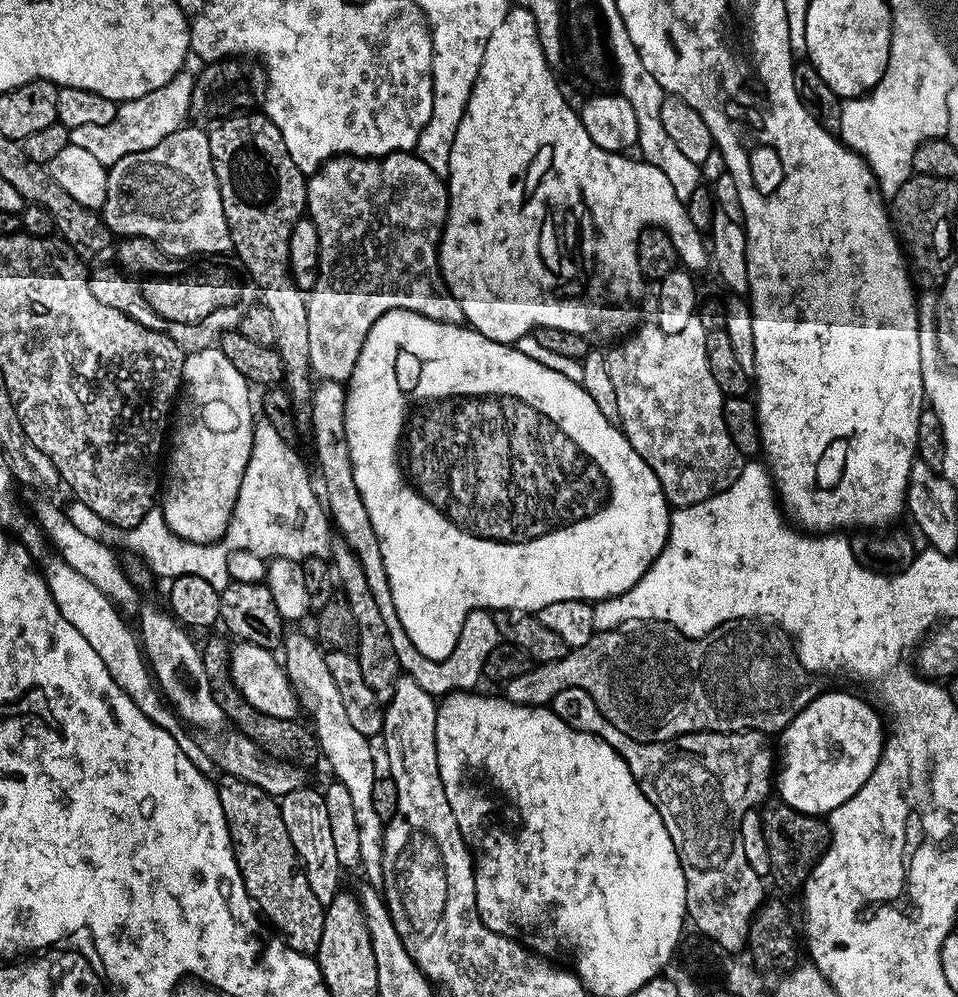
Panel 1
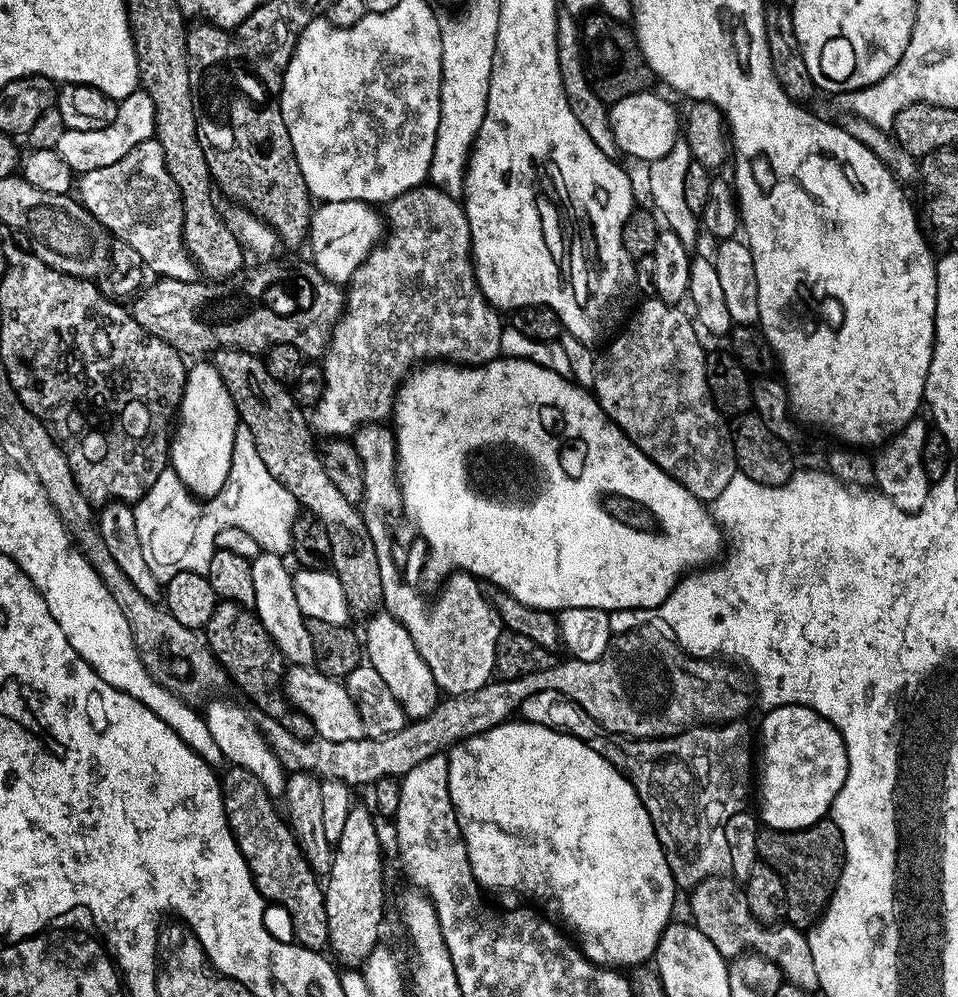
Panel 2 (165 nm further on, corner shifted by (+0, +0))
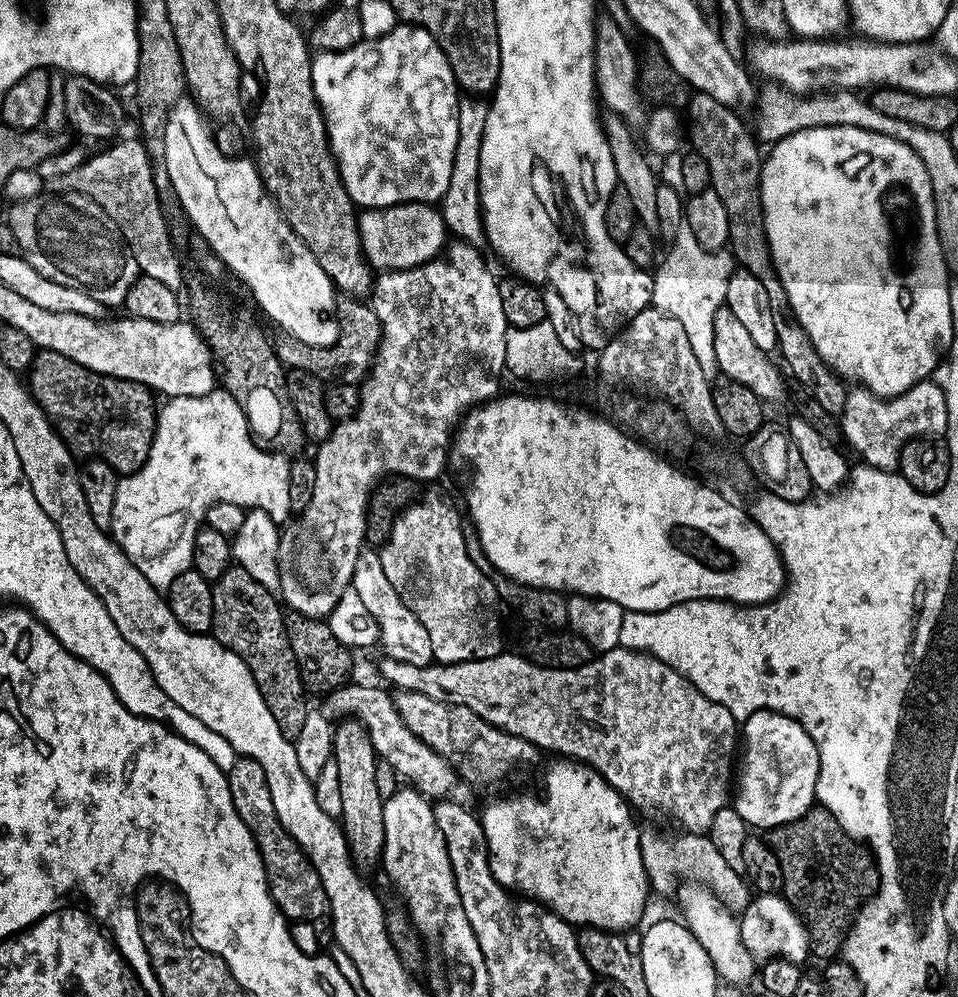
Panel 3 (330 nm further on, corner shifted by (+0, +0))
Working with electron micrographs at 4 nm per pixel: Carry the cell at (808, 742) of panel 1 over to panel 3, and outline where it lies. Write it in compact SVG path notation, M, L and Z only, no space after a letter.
M769 708L750 712L742 724L742 756L743 752L744 769L738 772L740 789L735 789L734 807L753 829L767 830L794 822L817 803L818 746L797 720Z

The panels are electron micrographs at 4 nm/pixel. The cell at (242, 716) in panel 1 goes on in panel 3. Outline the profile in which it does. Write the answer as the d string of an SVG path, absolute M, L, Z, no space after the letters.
M229 566L215 580L212 597L214 614L211 635L223 648L238 654L238 658L246 662L266 706L270 706L270 714L274 714L274 722L278 722L278 730L282 730L285 738L295 742L302 730L302 722L306 722L310 704L296 665L294 650L290 650L290 642L286 638L286 612L281 601L269 588L262 586L262 582L255 580L245 568L239 566Z

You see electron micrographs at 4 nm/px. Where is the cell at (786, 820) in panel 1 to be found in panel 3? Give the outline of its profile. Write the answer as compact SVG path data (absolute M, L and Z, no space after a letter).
M814 806L794 822L786 822L777 828L767 829L766 839L774 850L774 858L778 858L778 866L782 866L782 895L789 906L804 920L811 955L817 956L820 962L828 962L839 957L856 913L880 888L880 872L876 868L871 851L861 841L855 840L841 826L838 818L834 818L834 814L830 814L830 810L823 806Z

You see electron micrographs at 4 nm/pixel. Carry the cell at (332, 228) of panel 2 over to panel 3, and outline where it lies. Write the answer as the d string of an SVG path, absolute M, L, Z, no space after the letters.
M418 202L395 204L389 208L365 208L359 213L358 225L364 256L376 270L417 268L439 256L450 236L441 209Z

